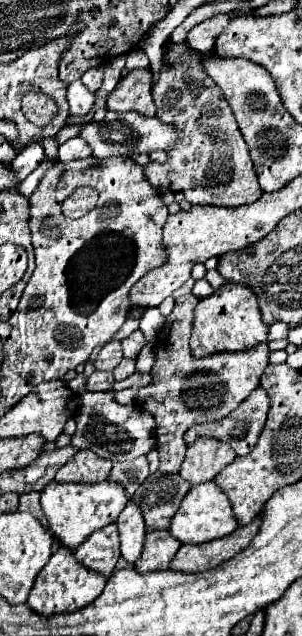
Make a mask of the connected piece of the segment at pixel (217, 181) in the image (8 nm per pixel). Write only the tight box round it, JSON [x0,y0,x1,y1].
[144,39,262,207]

